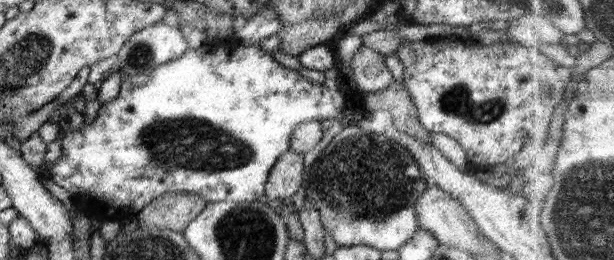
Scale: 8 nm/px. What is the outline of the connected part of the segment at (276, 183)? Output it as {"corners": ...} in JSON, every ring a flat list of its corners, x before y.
{"corners":[[290,149,280,155,268,175,265,196,278,201,292,198,300,190,305,179,304,159,304,154]]}

